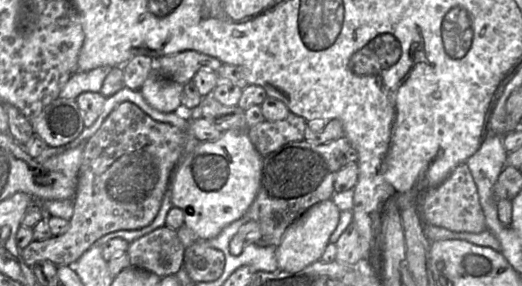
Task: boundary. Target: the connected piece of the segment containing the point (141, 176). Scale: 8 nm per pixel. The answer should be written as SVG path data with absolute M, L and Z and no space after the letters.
M123 102L119 104L116 108L114 108L114 110L105 119L102 126L84 145L82 161L78 173L76 193L73 198L74 200L73 215L70 220L68 230L61 235L52 236L45 240L41 241L33 240L29 245L21 249L20 254L25 264L29 267L32 267L38 262L50 261L54 263L56 266L69 266L71 263L76 262L82 256L82 254L85 251L87 251L94 244L94 242L96 242L102 236L119 230L136 230L150 225L154 221L155 217L159 212L164 194L169 187L169 183L175 169L183 160L183 148L185 147L185 133L187 133L187 131L181 130L178 127L175 127L168 123L162 123L153 120L150 116L144 113L138 106L136 106L131 102Z

